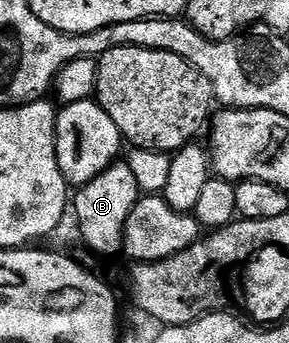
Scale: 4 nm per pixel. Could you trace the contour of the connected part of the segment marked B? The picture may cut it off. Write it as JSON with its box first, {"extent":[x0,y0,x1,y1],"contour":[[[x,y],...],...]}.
{"extent":[72,159,140,257],"contour":[[[119,159],[109,165],[92,183],[81,186],[72,197],[72,217],[78,220],[78,229],[82,232],[82,241],[94,253],[102,257],[114,257],[123,252],[124,227],[128,223],[128,215],[138,202],[140,190],[132,168],[125,160]]]}

